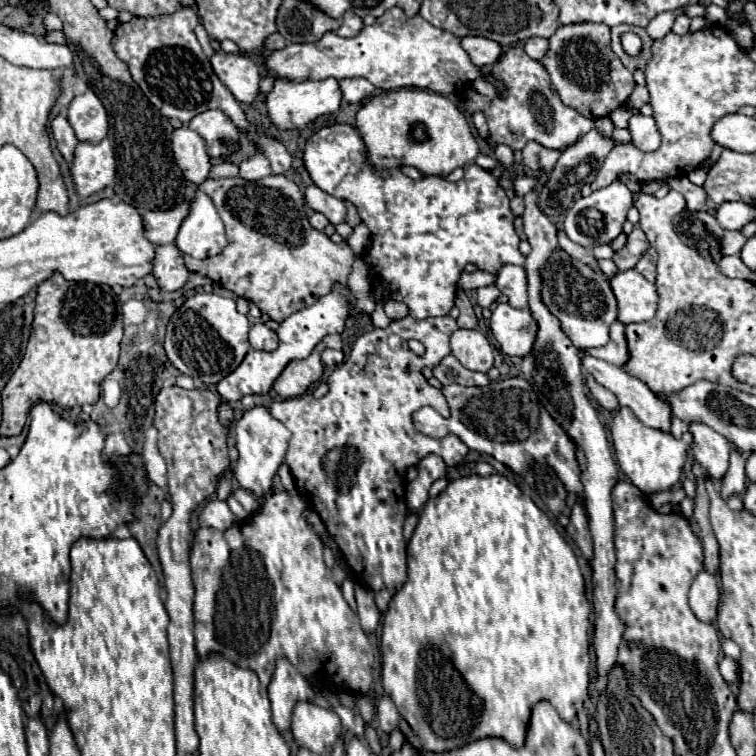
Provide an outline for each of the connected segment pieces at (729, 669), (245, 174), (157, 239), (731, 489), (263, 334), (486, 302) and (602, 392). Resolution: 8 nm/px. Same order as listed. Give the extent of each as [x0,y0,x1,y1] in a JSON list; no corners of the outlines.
[[720,657,740,683],[238,153,272,181],[144,199,190,245],[722,451,746,499],[250,323,278,351],[476,285,500,307],[586,375,620,411]]

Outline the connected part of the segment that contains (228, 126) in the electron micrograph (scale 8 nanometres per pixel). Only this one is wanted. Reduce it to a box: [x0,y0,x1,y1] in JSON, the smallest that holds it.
[190,111,240,159]

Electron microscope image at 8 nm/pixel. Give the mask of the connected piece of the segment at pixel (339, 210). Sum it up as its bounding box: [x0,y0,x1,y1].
[304,185,346,225]

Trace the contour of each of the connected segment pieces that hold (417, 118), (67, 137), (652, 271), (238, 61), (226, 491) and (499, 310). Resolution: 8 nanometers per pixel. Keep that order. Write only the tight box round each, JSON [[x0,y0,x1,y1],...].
[[356,89,478,177],[52,115,78,163],[636,249,656,281],[210,51,262,103],[216,471,232,501],[490,303,536,357]]

